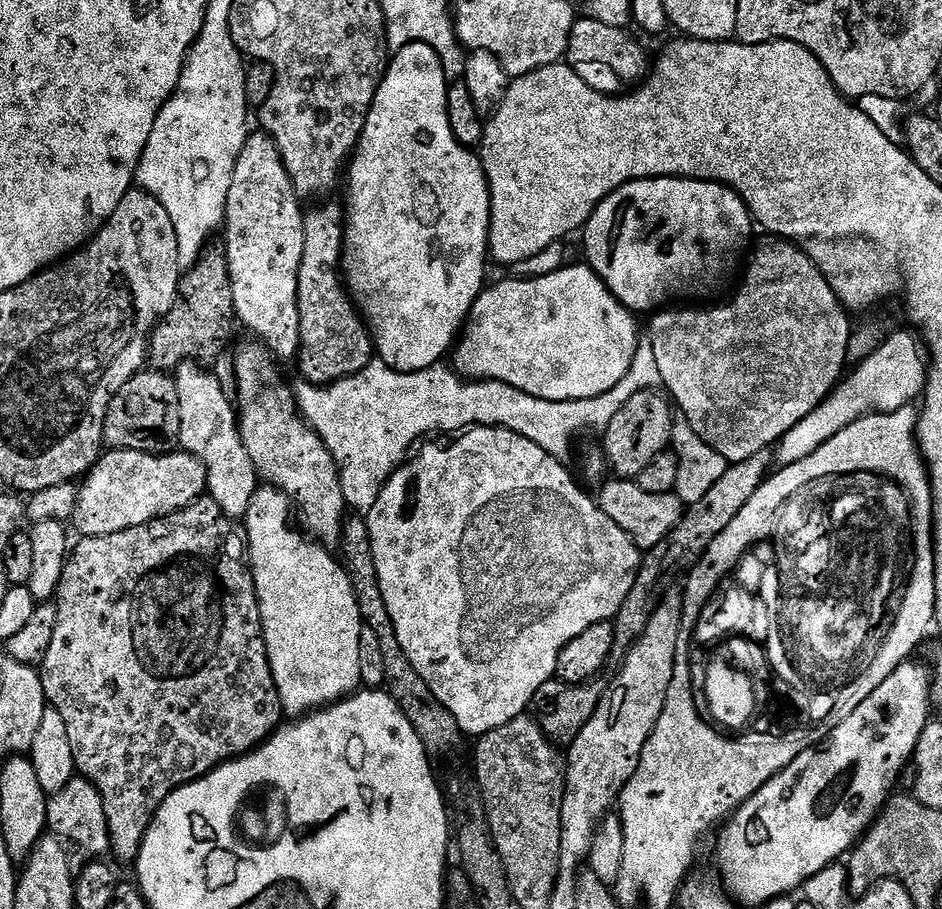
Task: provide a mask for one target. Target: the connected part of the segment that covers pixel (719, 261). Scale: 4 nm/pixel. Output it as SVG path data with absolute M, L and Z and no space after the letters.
M669 178L667 180L635 180L632 184L622 186L616 192L612 192L605 200L596 207L582 230L584 236L584 252L586 254L585 263L593 272L593 275L601 282L607 293L626 310L632 312L648 312L660 310L671 298L672 292L676 296L704 296L715 290L716 286L723 280L726 274L726 266L730 256L732 246L732 232L729 224L724 221L724 212L720 209L720 204L707 192L707 187L701 186L695 180L678 180Z

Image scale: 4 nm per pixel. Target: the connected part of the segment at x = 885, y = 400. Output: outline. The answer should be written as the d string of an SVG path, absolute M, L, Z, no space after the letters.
M906 332L893 333L878 350L874 350L874 354L870 354L870 358L859 361L853 367L856 369L852 373L849 371L828 393L828 397L775 445L775 463L783 466L802 462L802 458L814 454L818 446L830 442L838 430L846 430L846 426L858 422L863 416L887 414L909 407L913 403L911 400L921 395L926 379L926 360L919 356L917 337L913 336Z

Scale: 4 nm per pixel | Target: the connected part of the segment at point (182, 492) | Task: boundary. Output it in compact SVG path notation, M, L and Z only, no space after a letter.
M143 450L116 451L120 452L105 451L102 459L86 473L79 485L74 511L70 516L70 524L76 527L77 537L109 536L143 524L152 524L163 516L185 511L195 502L196 495L202 492L202 476L188 462L187 455L160 456Z

